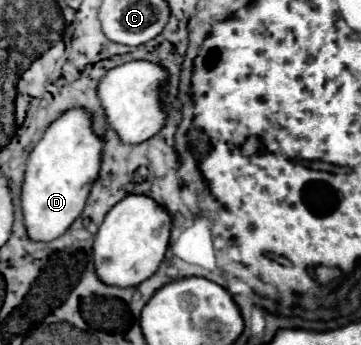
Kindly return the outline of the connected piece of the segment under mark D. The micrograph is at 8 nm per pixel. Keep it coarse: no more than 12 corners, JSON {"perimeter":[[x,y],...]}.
{"perimeter":[[68,110],[28,156],[20,208],[30,240],[80,216],[102,140]]}

